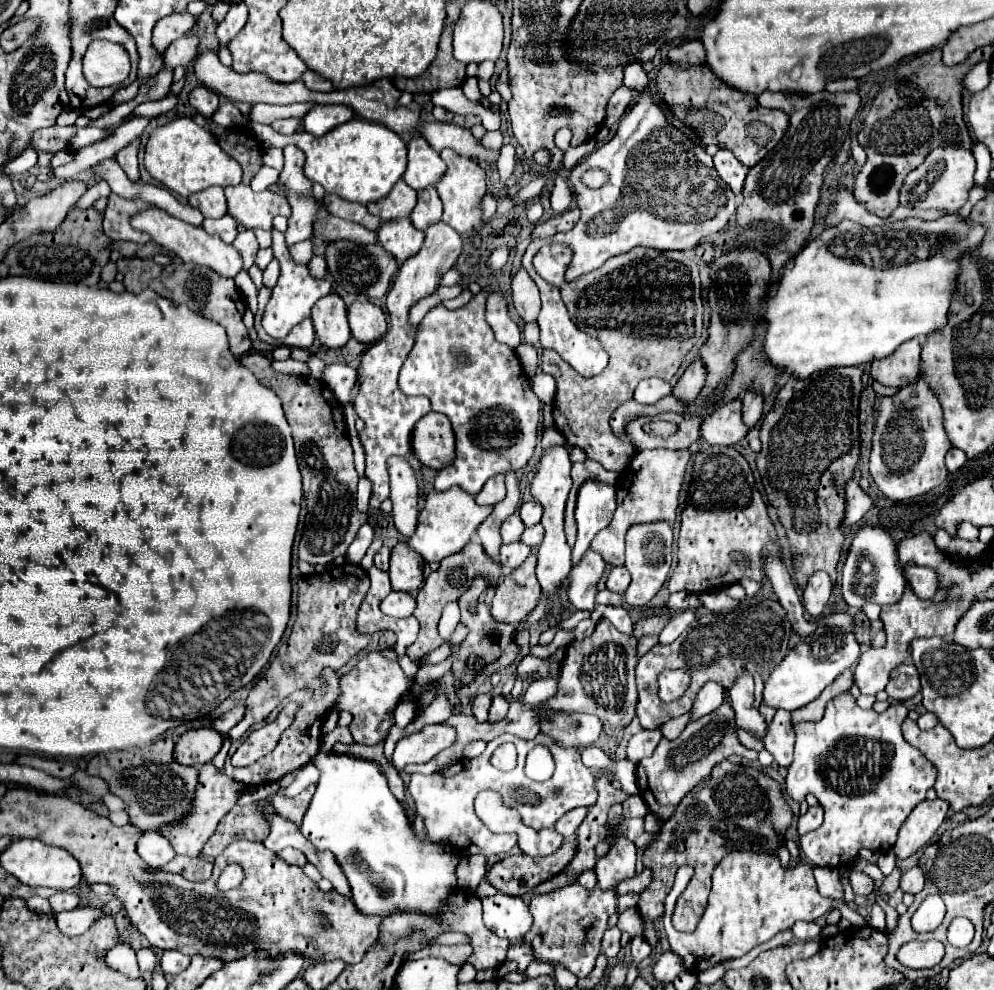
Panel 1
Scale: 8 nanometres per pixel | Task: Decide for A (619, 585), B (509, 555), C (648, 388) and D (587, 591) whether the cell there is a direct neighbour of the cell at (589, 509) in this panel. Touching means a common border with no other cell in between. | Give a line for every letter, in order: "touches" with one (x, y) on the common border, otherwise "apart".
A: apart
B: apart
C: apart
D: touches (580, 558)

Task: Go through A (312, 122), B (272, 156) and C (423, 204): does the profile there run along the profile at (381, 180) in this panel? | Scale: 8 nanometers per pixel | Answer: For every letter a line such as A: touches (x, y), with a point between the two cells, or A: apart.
A: touches (325, 133)
B: touches (272, 147)
C: apart

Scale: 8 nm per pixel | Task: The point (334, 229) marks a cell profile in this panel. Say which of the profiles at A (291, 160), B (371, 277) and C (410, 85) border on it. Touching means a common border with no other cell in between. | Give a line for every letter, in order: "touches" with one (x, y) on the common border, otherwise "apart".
A: touches (312, 227)
B: touches (352, 241)
C: apart

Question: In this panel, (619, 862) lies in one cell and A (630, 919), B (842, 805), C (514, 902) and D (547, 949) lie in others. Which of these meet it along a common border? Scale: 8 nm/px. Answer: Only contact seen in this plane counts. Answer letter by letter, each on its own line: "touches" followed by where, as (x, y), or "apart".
A: apart
B: apart
C: apart
D: touches (605, 889)

